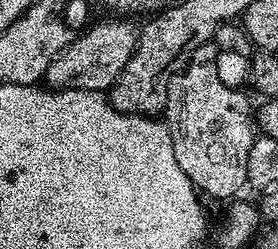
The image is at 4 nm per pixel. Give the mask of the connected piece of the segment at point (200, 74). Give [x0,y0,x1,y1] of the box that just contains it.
[164,43,256,201]

